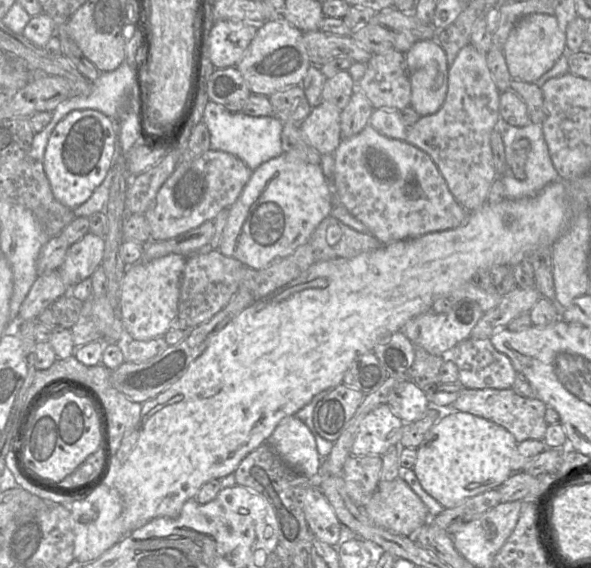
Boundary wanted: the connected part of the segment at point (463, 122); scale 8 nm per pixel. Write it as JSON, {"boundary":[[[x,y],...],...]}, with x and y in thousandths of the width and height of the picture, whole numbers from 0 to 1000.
{"boundary":[[[797,77],[788,79],[783,83],[772,104],[766,109],[766,114],[760,118],[760,127],[758,127],[758,158],[756,158],[756,167],[751,178],[751,183],[745,190],[743,195],[731,202],[724,204],[712,204],[711,210],[695,224],[689,225],[689,241],[687,241],[687,250],[704,257],[706,261],[716,264],[721,268],[728,276],[733,280],[736,289],[739,290],[745,305],[751,312],[760,335],[770,347],[770,350],[775,354],[775,357],[783,363],[790,371],[802,371],[814,364],[819,357],[824,356],[824,347],[826,340],[829,336],[829,331],[832,327],[832,322],[843,313],[838,290],[836,290],[836,278],[834,278],[834,268],[831,262],[831,250],[829,250],[829,241],[832,231],[838,227],[839,218],[843,210],[846,208],[846,197],[844,197],[844,178],[846,178],[846,165],[848,162],[843,158],[831,127],[826,120],[824,114],[824,106],[822,106],[822,95],[824,93],[816,93],[809,90],[802,81]]]}

